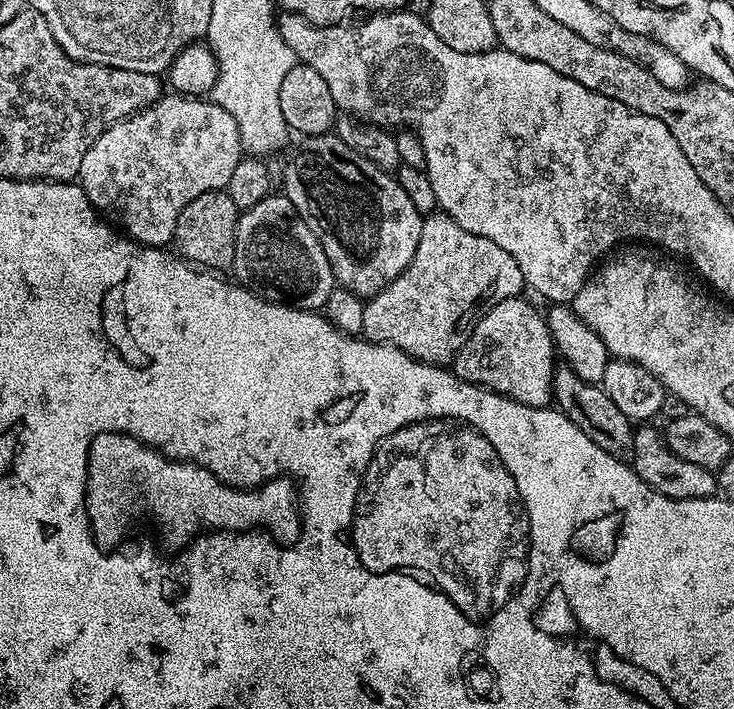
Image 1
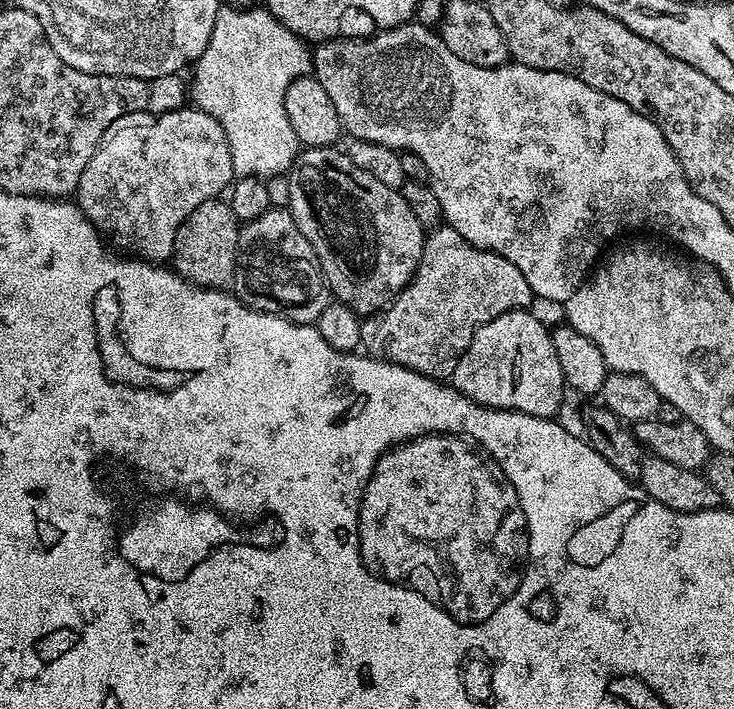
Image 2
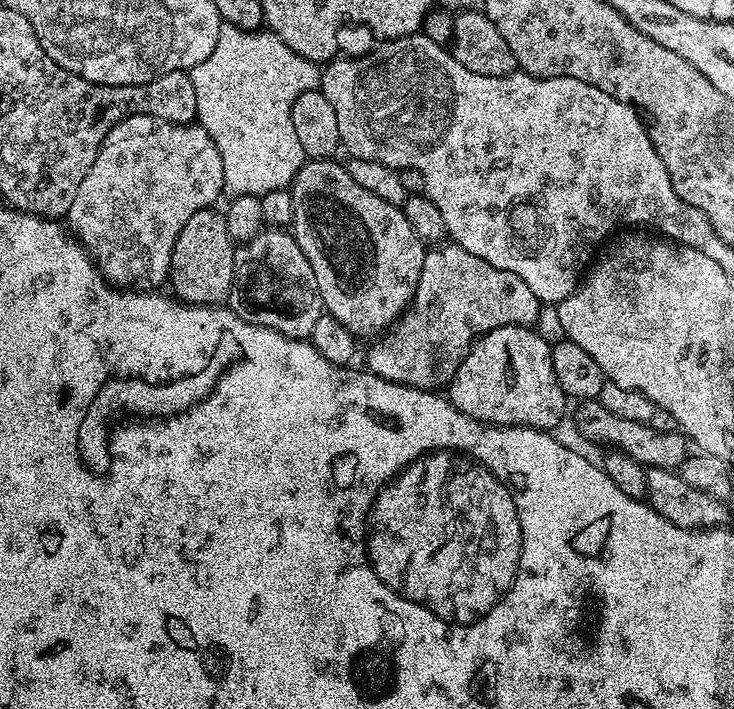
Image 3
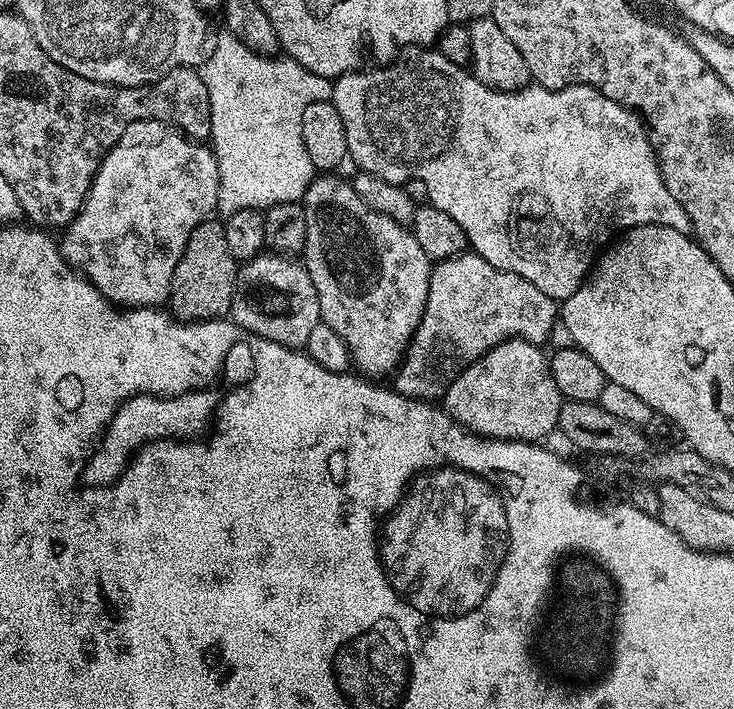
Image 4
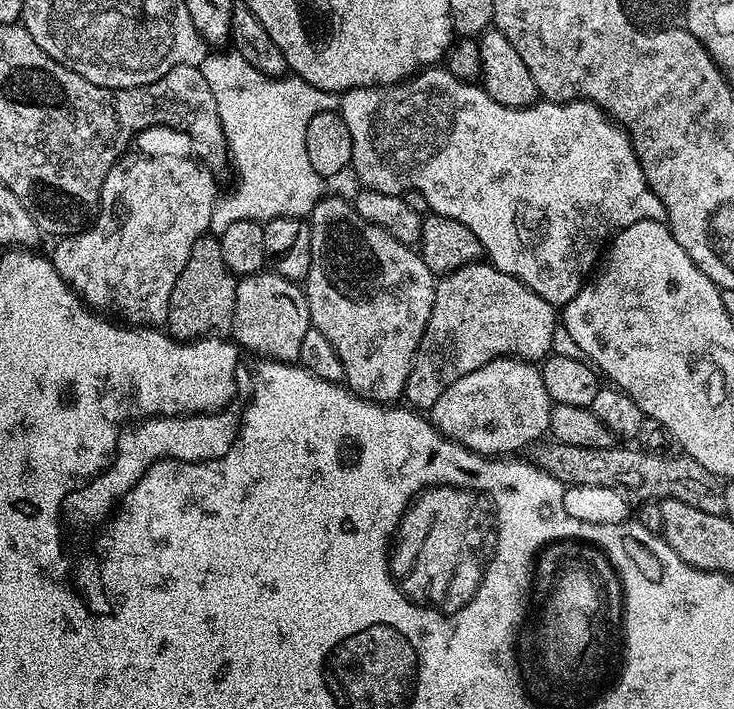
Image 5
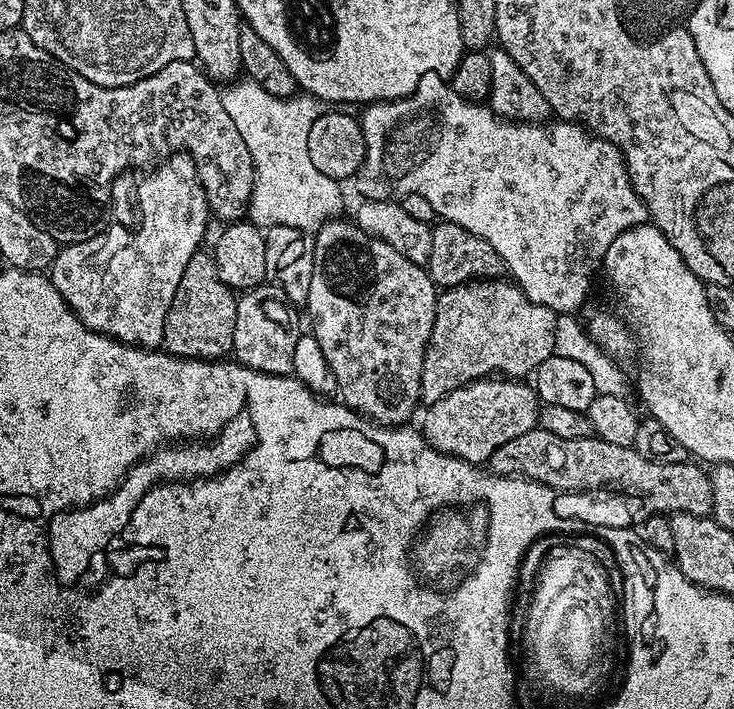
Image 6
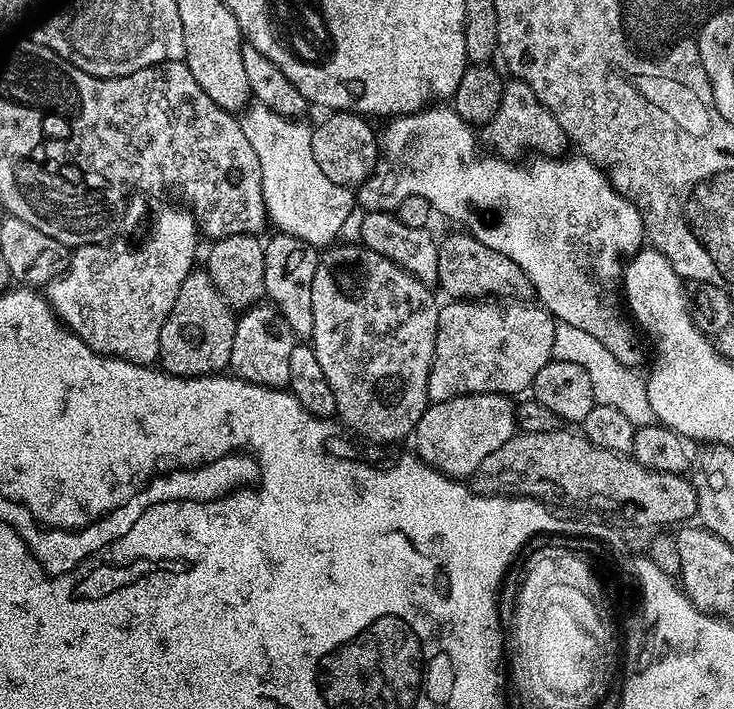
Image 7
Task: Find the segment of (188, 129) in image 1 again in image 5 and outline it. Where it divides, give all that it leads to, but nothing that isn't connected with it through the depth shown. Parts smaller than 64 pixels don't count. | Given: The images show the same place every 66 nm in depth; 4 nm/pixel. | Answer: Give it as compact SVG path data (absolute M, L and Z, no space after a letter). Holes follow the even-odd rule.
M144 156L141 160L125 159L123 162L117 162L110 170L110 174L106 174L106 182L102 182L102 190L100 191L100 208L104 211L106 208L112 208L112 212L101 211L91 221L90 226L76 232L73 236L65 236L55 241L56 249L50 252L52 264L58 270L60 277L70 285L73 292L89 308L101 314L107 314L109 317L119 318L132 326L160 326L167 321L168 303L170 302L170 294L174 290L174 282L178 282L178 274L182 274L182 266L186 266L186 258L190 258L190 250L196 239L209 231L210 218L218 199L216 180L212 177L214 175L213 169L199 159L189 156Z

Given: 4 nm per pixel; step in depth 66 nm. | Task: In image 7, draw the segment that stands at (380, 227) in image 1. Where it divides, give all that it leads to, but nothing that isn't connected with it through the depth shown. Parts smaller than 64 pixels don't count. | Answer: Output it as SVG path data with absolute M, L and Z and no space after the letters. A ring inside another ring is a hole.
M340 242L319 253L311 287L314 324L310 343L314 354L318 354L326 382L330 382L330 390L334 390L339 423L344 423L349 433L357 432L362 439L376 444L392 444L415 433L418 418L422 418L430 403L428 379L441 310L441 305L436 304L437 293L432 291L414 274L359 242Z

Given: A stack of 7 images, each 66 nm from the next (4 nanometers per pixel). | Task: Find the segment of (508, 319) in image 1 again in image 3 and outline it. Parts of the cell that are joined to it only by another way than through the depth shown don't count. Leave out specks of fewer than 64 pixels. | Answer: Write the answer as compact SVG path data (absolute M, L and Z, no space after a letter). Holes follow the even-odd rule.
M526 324L498 326L481 336L466 354L462 366L454 374L452 381L446 385L448 401L453 406L475 420L484 424L513 424L523 428L543 428L556 430L564 416L566 397L558 378L554 378L552 345L542 338L535 327Z

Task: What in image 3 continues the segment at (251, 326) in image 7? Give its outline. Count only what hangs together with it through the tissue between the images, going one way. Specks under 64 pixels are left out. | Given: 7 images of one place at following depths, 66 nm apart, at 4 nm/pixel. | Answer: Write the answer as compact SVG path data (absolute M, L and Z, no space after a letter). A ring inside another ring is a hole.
M265 227L254 238L243 241L237 247L234 254L234 282L226 304L234 314L238 314L238 318L266 326L295 340L308 340L318 318L325 315L314 270L310 270L310 262L306 262L306 254L302 254L302 246L298 246L295 235L283 227Z

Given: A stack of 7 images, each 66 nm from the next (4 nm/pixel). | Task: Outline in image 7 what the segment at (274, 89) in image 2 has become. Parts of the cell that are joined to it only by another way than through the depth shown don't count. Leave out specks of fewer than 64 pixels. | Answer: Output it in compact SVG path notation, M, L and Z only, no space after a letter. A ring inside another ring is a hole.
M253 103L239 121L250 146L254 146L254 154L258 154L258 166L262 170L262 198L271 227L273 224L277 233L292 235L317 250L331 245L339 237L342 222L357 203L351 187L330 182L314 162L312 128L300 124L304 122L299 119L283 116L257 103Z

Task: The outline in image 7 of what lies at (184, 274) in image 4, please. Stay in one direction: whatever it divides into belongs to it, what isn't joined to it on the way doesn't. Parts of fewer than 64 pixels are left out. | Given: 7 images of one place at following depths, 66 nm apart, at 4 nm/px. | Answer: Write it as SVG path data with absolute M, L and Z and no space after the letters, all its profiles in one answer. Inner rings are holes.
M207 270L189 272L162 326L159 367L171 376L214 376L223 373L230 362L230 350L234 350L237 319L237 313L222 298Z

